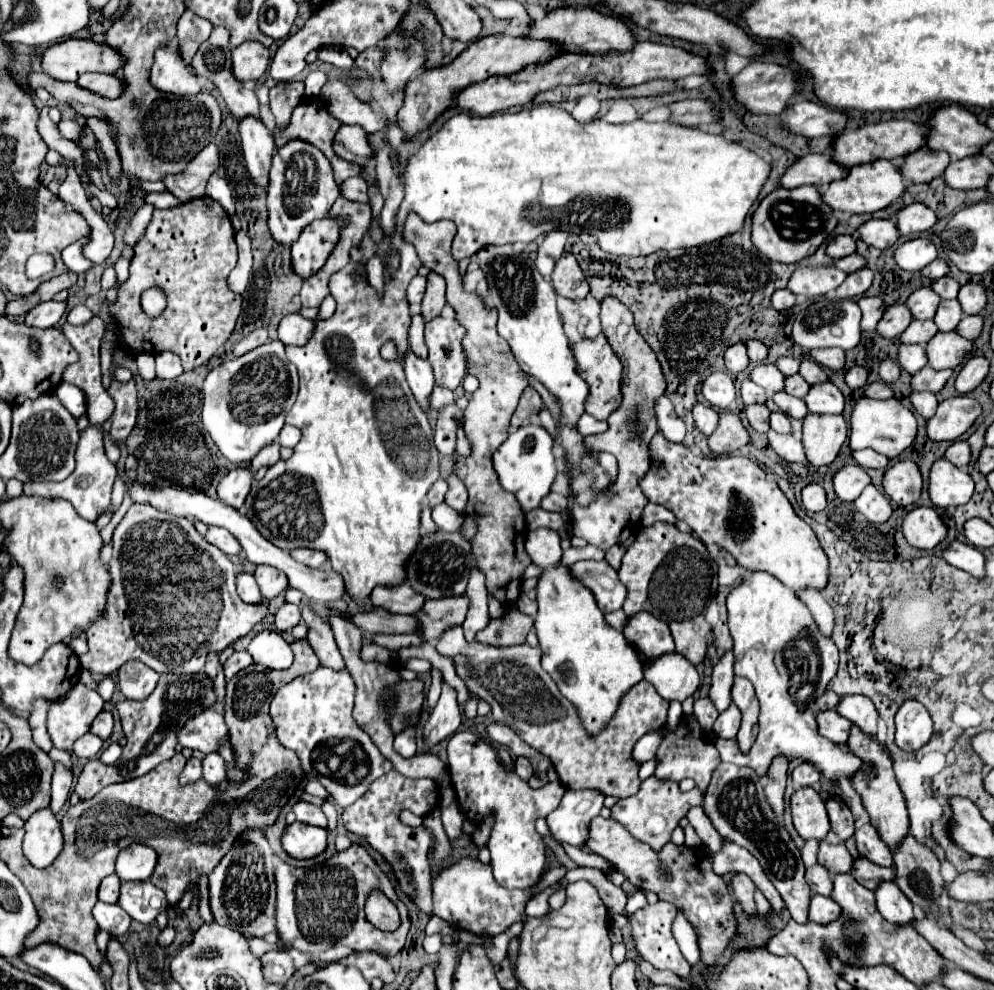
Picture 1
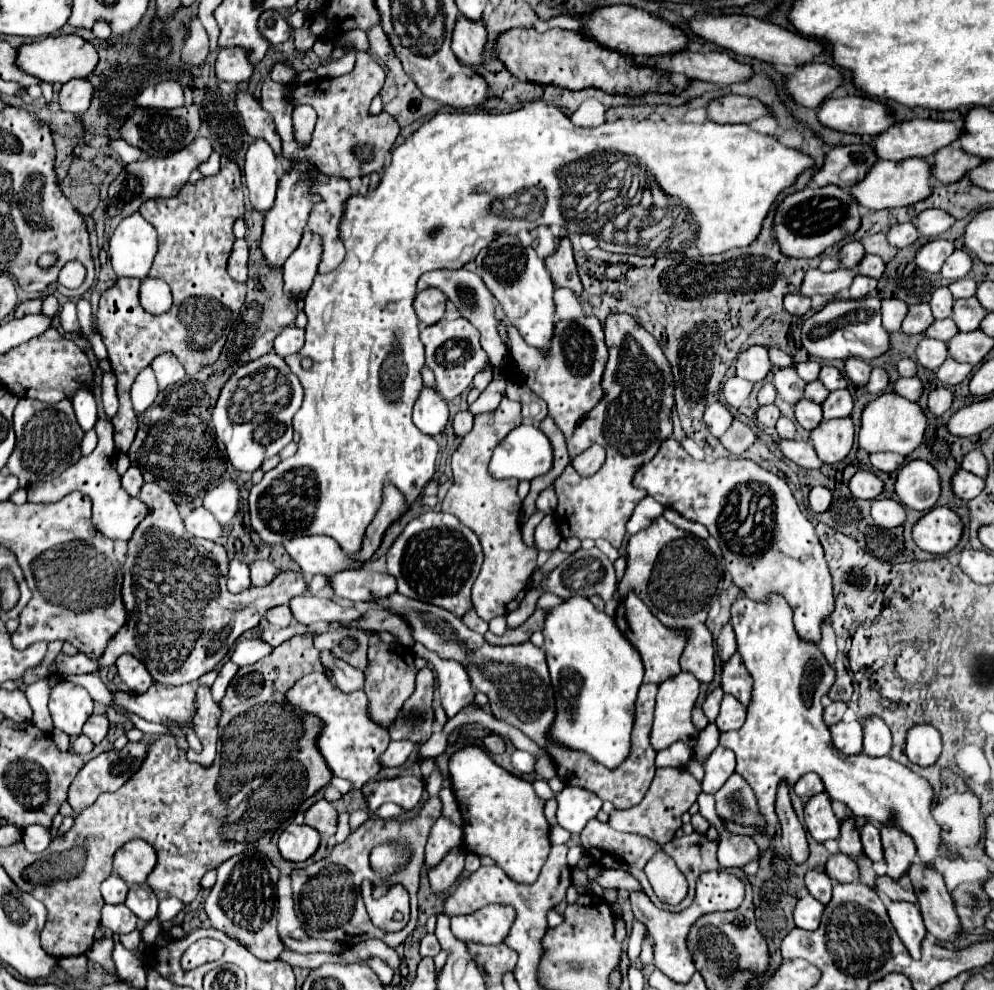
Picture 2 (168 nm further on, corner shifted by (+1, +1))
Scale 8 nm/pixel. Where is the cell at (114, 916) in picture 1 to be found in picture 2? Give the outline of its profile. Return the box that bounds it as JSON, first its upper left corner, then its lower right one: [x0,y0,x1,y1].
[101,904,137,934]

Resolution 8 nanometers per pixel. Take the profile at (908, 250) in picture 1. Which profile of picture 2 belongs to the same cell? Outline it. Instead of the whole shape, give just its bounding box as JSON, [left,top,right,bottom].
[915,238,955,272]

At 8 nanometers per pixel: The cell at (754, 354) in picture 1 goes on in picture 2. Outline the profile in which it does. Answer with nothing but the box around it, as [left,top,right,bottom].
[767,348,795,368]

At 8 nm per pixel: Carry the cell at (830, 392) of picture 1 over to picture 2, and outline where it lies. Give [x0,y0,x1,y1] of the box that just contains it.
[821,390,853,418]

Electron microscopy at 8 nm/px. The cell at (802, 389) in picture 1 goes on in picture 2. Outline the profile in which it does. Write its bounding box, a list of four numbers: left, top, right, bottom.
[803,380,829,404]

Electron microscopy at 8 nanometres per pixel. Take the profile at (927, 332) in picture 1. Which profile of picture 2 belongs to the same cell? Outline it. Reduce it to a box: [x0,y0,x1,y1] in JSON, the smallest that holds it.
[923,318,957,342]

